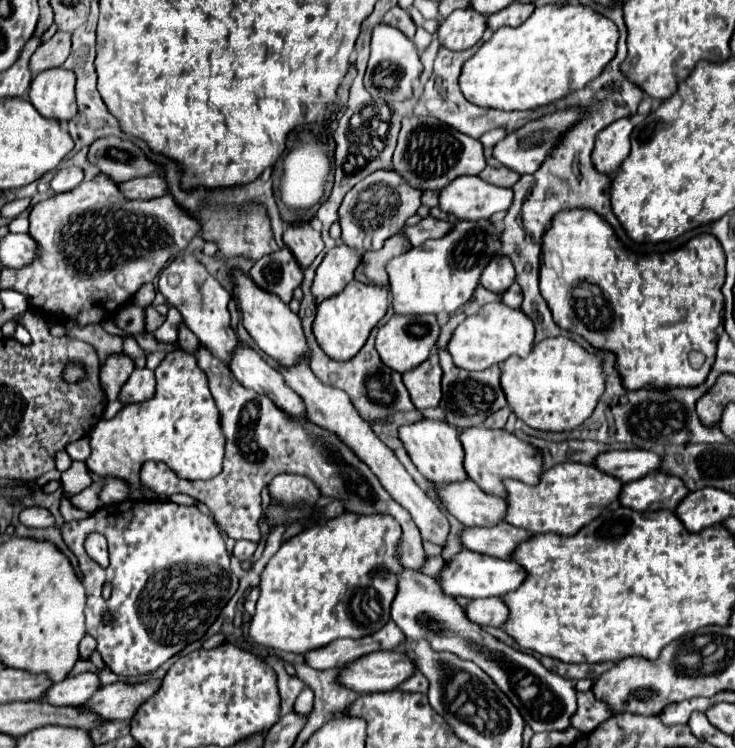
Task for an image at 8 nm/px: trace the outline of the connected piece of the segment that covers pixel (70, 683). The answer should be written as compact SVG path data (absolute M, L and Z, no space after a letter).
M92 672L68 676L66 680L50 686L44 692L42 702L52 706L78 706L84 704L84 700L88 700L94 694L94 690L98 690L98 686L98 676Z

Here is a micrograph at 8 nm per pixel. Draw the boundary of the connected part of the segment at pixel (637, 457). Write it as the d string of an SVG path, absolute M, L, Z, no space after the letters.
M610 450L598 454L594 466L626 484L658 470L658 454L648 450Z

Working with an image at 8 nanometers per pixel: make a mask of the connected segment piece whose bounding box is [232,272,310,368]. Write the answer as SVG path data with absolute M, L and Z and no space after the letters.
M232 272L232 278L236 282L234 296L238 298L238 304L242 310L242 324L248 330L248 334L254 338L258 348L286 368L296 366L302 360L310 360L310 348L306 344L306 336L304 336L298 314L294 314L288 308L288 304L282 304L276 296L270 296L268 292L254 288L254 282L250 280L250 276L244 276L242 272Z

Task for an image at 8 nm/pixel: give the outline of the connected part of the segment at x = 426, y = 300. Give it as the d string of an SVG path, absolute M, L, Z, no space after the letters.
M458 220L454 228L436 240L426 240L422 246L388 262L392 306L396 314L454 314L474 294L480 274L502 250L502 228L486 220Z

